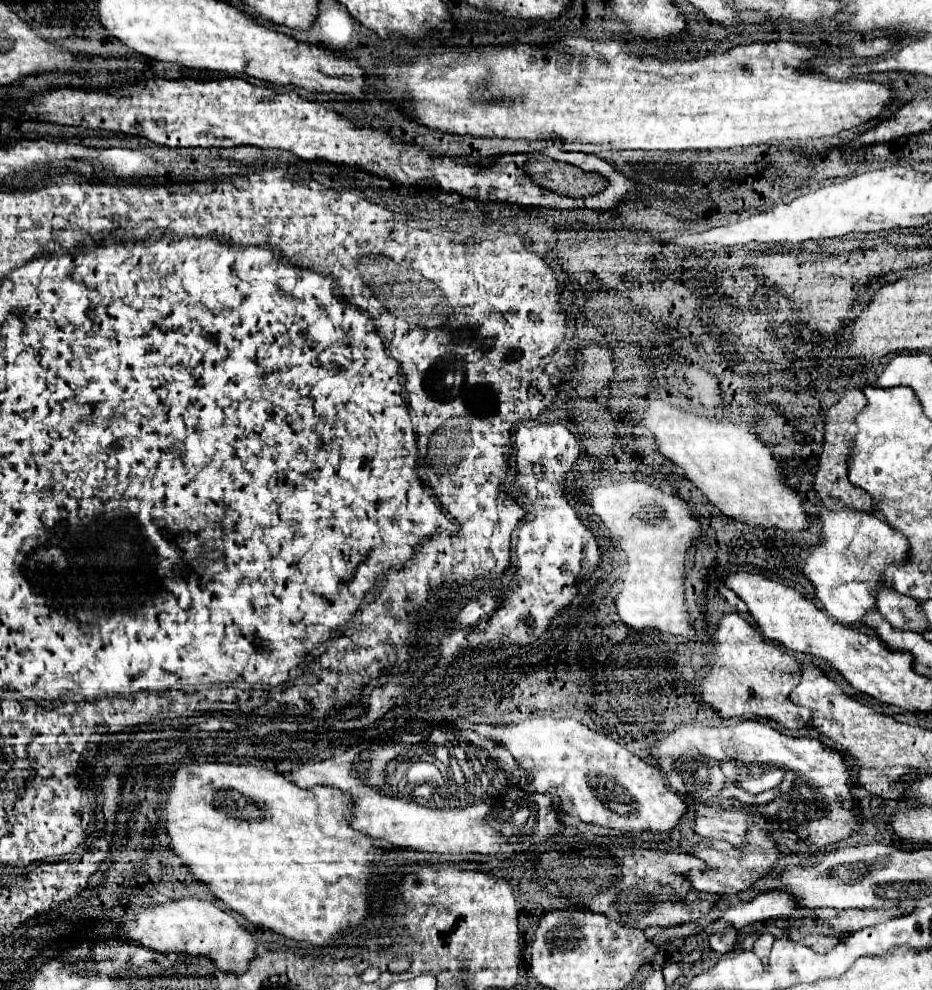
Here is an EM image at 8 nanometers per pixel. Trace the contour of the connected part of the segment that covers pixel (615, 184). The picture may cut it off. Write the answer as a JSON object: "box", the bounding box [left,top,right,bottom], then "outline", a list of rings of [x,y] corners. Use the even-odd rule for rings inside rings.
{"box":[582,169,636,209],"outline":[[[612,169],[612,175],[608,179],[608,185],[596,193],[596,195],[590,195],[588,199],[582,199],[584,201],[584,207],[590,207],[590,209],[610,209],[614,205],[618,205],[628,191],[632,191],[636,187],[634,181],[626,179],[624,175],[620,175],[618,171]]]}

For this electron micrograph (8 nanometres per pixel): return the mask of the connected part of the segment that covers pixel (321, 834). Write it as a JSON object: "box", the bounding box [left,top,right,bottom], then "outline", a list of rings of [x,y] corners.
{"box":[164,763,382,947],"outline":[[[204,763],[204,765],[184,765],[178,769],[178,773],[172,779],[172,789],[168,791],[168,805],[164,807],[166,815],[166,829],[170,833],[172,851],[184,859],[188,869],[196,873],[198,881],[210,887],[210,891],[222,899],[232,911],[246,917],[252,925],[260,925],[266,929],[272,929],[278,935],[284,935],[294,941],[312,943],[316,947],[322,947],[326,941],[330,941],[336,933],[354,929],[362,925],[362,921],[370,915],[370,903],[368,903],[368,885],[372,881],[372,865],[382,861],[382,847],[376,847],[372,837],[356,831],[350,827],[352,819],[352,795],[334,789],[334,787],[314,787],[314,789],[302,789],[296,783],[288,781],[288,777],[270,771],[266,767],[258,765],[228,765],[228,763]]]}

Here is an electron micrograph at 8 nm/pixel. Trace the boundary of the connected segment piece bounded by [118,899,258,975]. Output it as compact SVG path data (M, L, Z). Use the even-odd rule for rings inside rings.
M178 899L166 905L156 905L154 909L128 911L128 921L118 925L130 941L154 949L158 953L170 955L192 955L210 959L222 973L246 973L248 963L258 957L256 939L246 931L230 913L220 911L212 901L200 899Z

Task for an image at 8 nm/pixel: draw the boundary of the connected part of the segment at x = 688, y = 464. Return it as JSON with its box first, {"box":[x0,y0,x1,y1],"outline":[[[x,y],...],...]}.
{"box":[642,399,810,533],"outline":[[[656,399],[644,411],[642,425],[654,433],[654,439],[660,447],[660,453],[664,457],[668,457],[674,465],[684,469],[686,477],[726,517],[738,519],[738,521],[748,523],[748,525],[756,525],[756,527],[778,527],[778,529],[790,531],[790,533],[804,531],[804,529],[810,527],[810,515],[804,509],[802,497],[794,489],[790,489],[782,469],[778,467],[778,463],[774,461],[774,457],[770,453],[770,449],[760,439],[756,439],[752,433],[748,433],[746,429],[742,429],[738,425],[732,425],[732,423],[726,423],[726,421],[712,421],[712,419],[698,417],[698,415],[686,411],[686,409],[680,409],[676,405],[660,401],[660,399]]]}

